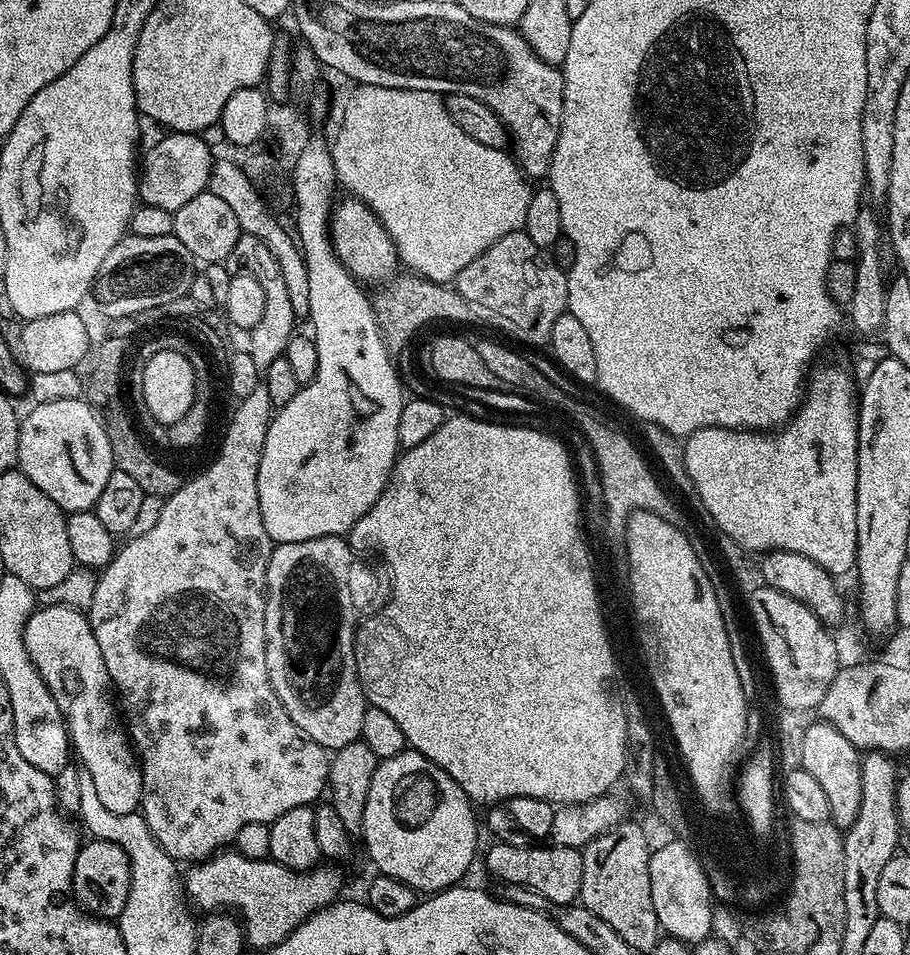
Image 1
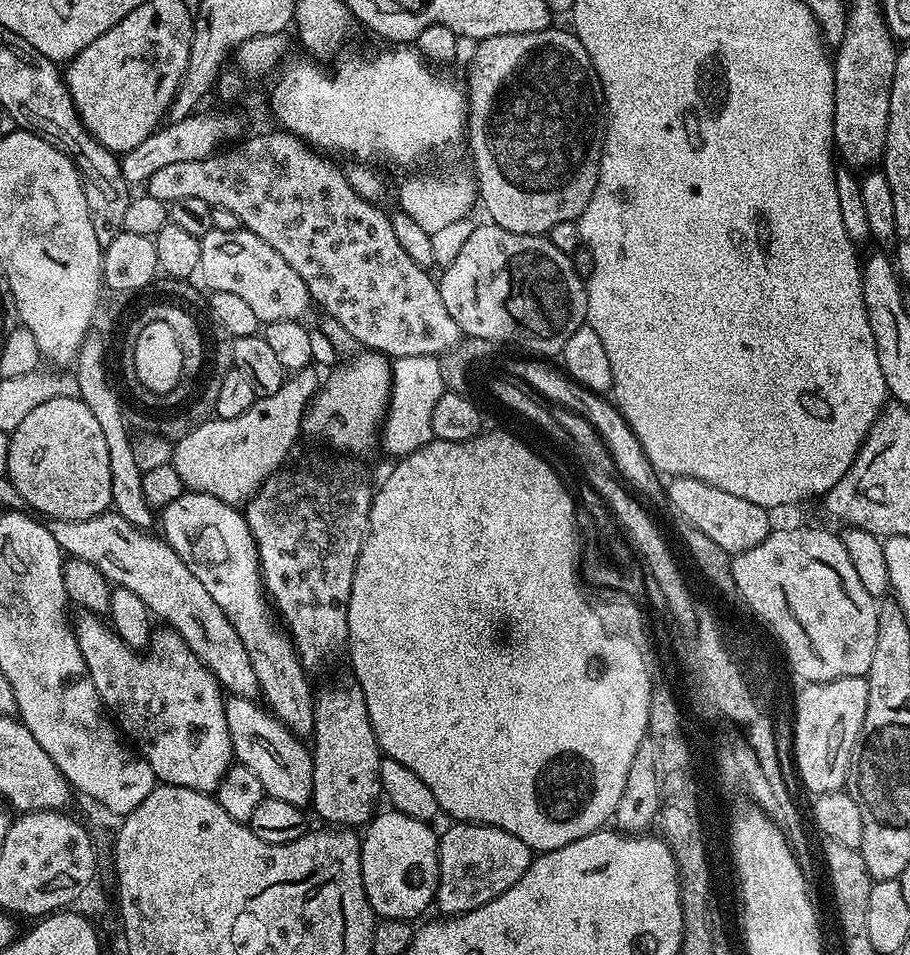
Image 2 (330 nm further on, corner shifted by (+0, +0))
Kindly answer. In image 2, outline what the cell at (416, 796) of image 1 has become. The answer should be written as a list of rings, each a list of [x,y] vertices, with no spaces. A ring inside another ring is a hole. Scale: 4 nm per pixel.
[[[387,811],[373,815],[362,832],[362,886],[366,886],[366,898],[377,917],[416,922],[428,907],[433,907],[436,898],[438,832],[429,821]]]

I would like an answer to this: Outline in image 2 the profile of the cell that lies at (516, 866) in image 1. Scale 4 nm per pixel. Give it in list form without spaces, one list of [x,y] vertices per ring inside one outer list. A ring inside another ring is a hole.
[[[452,822],[438,839],[438,886],[436,887],[435,907],[441,908],[445,917],[460,916],[463,912],[478,910],[486,902],[498,898],[532,864],[534,853],[514,834],[506,834],[501,828],[491,828],[489,824]]]

